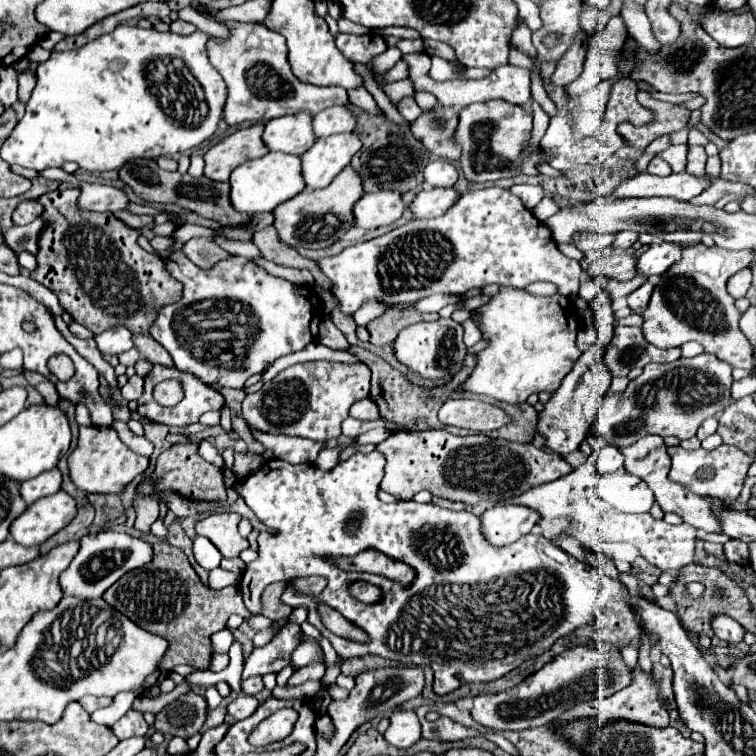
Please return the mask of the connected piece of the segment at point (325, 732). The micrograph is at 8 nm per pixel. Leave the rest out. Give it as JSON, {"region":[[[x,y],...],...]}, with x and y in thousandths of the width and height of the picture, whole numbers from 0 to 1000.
{"region":[[[425,944],[421,947],[417,955],[417,963],[419,968],[425,971],[429,976],[437,978],[440,974],[440,968],[443,968],[443,960],[440,960],[440,955],[438,955],[438,950],[433,947],[433,944]]]}

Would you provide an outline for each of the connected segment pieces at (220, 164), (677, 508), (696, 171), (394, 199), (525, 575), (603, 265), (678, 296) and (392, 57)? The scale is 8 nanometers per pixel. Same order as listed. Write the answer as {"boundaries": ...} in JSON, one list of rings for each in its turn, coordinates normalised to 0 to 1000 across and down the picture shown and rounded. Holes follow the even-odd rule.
{"boundaries":[[[[348,161],[329,169],[319,169],[298,180],[290,190],[271,201],[271,235],[284,241],[300,241],[303,230],[321,214],[345,209],[356,198],[345,185]]],[[[853,577],[853,579],[845,579],[840,587],[821,593],[821,601],[827,603],[827,614],[824,614],[827,622],[832,627],[845,630],[864,648],[866,661],[877,672],[877,677],[893,677],[893,680],[898,680],[903,685],[903,690],[914,693],[917,698],[927,698],[927,701],[943,704],[943,706],[951,706],[954,704],[948,680],[943,677],[943,669],[940,669],[938,659],[925,656],[919,651],[911,651],[906,643],[885,635],[882,627],[885,627],[888,608],[885,608],[882,590],[880,590],[880,585],[877,585],[874,577]]],[[[911,193],[911,204],[909,204],[909,228],[921,234],[933,233],[933,216],[935,204],[930,193]]],[[[496,254],[483,257],[470,270],[470,299],[496,304],[501,299],[520,296],[536,280],[536,267],[528,254]]],[[[493,595],[491,601],[467,601],[462,608],[456,608],[454,614],[443,616],[443,619],[435,622],[435,624],[422,622],[417,614],[393,614],[393,616],[388,616],[388,614],[380,614],[380,611],[372,611],[372,608],[364,606],[364,608],[351,611],[340,624],[335,624],[335,627],[324,635],[324,640],[321,640],[321,638],[313,640],[313,651],[321,656],[321,661],[327,664],[327,669],[337,677],[337,683],[340,683],[353,698],[366,701],[366,706],[358,706],[358,704],[345,704],[345,706],[343,706],[343,738],[340,738],[340,743],[329,743],[329,746],[324,749],[324,754],[321,754],[321,759],[319,759],[319,772],[316,772],[316,775],[319,775],[319,783],[321,783],[324,802],[327,802],[332,810],[343,810],[343,807],[345,807],[345,794],[343,794],[343,788],[345,788],[348,778],[356,775],[358,770],[377,767],[380,772],[385,772],[388,765],[396,765],[396,762],[414,762],[414,759],[430,762],[430,765],[435,767],[435,772],[433,772],[433,778],[430,778],[422,788],[427,791],[427,796],[430,796],[435,804],[446,807],[446,810],[448,810],[451,815],[456,815],[462,823],[467,823],[467,825],[475,828],[478,833],[483,833],[483,839],[488,841],[485,849],[470,849],[470,847],[446,841],[446,839],[440,839],[438,833],[433,833],[433,831],[427,828],[422,812],[419,812],[419,796],[417,796],[414,788],[409,788],[409,786],[388,786],[388,778],[382,775],[382,780],[374,783],[372,794],[374,794],[377,799],[388,802],[388,804],[390,804],[390,802],[406,802],[406,804],[409,804],[409,823],[411,823],[414,828],[419,828],[419,831],[435,844],[444,864],[451,865],[454,873],[456,873],[456,870],[470,870],[470,868],[483,868],[483,865],[499,865],[499,868],[507,868],[507,870],[515,870],[515,873],[522,873],[522,876],[538,878],[538,881],[544,881],[544,878],[546,878],[546,881],[570,881],[573,889],[575,889],[575,902],[581,905],[581,918],[583,918],[583,921],[586,921],[586,918],[594,918],[594,915],[599,915],[599,913],[604,913],[607,907],[620,905],[620,902],[649,902],[649,899],[657,899],[657,897],[668,894],[671,889],[687,884],[694,873],[708,870],[708,868],[716,868],[718,862],[724,862],[724,860],[731,854],[734,847],[739,847],[739,844],[755,839],[758,833],[763,833],[766,828],[771,828],[771,794],[774,794],[774,788],[782,788],[782,786],[784,786],[784,778],[782,778],[784,772],[782,772],[782,767],[787,767],[784,762],[790,762],[790,757],[787,757],[784,749],[779,749],[779,746],[774,746],[774,743],[766,743],[763,738],[753,735],[750,730],[745,730],[745,728],[739,728],[739,725],[737,725],[737,738],[724,735],[721,728],[724,728],[724,720],[729,720],[729,717],[726,717],[724,712],[718,712],[718,709],[710,709],[710,706],[694,706],[694,709],[689,709],[687,714],[681,714],[679,720],[671,720],[671,722],[647,720],[647,714],[642,714],[642,709],[639,709],[639,704],[636,704],[636,683],[626,680],[623,675],[599,677],[599,675],[583,672],[583,669],[578,669],[578,667],[573,667],[573,664],[567,664],[567,667],[552,667],[552,664],[546,664],[546,661],[528,661],[528,664],[520,664],[520,667],[509,667],[509,664],[504,664],[504,661],[499,659],[501,638],[504,638],[504,632],[507,632],[507,616],[509,616],[509,606],[507,606],[507,601],[499,598],[499,595]],[[467,688],[472,688],[472,701],[464,701],[464,698],[462,698],[462,693],[464,693]],[[483,725],[499,725],[499,728],[507,730],[509,735],[541,746],[541,749],[549,754],[549,767],[544,770],[544,775],[533,775],[533,772],[528,772],[528,770],[522,770],[522,767],[515,767],[515,765],[509,765],[509,762],[501,762],[501,759],[483,759],[483,757],[462,757],[462,759],[459,759],[459,757],[448,754],[446,749],[440,749],[440,746],[435,743],[435,735],[464,735],[464,733],[472,733],[472,730],[478,730],[478,728],[483,728]],[[472,767],[483,767],[483,770],[491,770],[491,772],[501,775],[501,778],[507,780],[507,794],[499,796],[499,799],[480,799],[480,796],[470,794],[470,791],[462,786],[462,775],[464,775],[467,770],[472,770]]],[[[806,339],[798,347],[784,347],[776,357],[779,365],[806,365],[813,370],[835,370],[843,365],[843,349],[837,339]]],[[[911,325],[903,331],[901,347],[890,349],[866,378],[858,407],[851,418],[851,442],[853,450],[869,460],[893,460],[906,452],[925,452],[938,468],[964,479],[970,487],[996,489],[996,460],[985,442],[978,434],[980,413],[972,405],[972,397],[962,389],[962,370],[991,352],[999,341],[999,333],[967,333],[951,325]]],[[[515,61],[507,71],[499,71],[499,74],[493,77],[491,93],[493,93],[496,98],[509,98],[512,93],[517,93],[517,90],[522,87],[525,79],[530,79],[530,69],[528,69],[528,63]]]]}

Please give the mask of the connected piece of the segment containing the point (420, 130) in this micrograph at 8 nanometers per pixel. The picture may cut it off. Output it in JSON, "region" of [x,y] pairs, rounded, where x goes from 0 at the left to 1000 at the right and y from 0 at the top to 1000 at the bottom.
{"region":[[[578,135],[575,143],[557,148],[557,153],[541,164],[541,172],[570,204],[604,214],[610,206],[610,196],[599,188],[604,153],[607,148],[602,143],[589,143]]]}

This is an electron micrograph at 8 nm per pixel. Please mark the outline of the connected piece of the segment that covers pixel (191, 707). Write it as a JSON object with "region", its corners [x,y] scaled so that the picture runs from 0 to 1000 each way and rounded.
{"region":[[[250,915],[218,934],[208,947],[202,963],[221,974],[250,976],[266,966],[274,947],[274,929],[269,921]]]}

